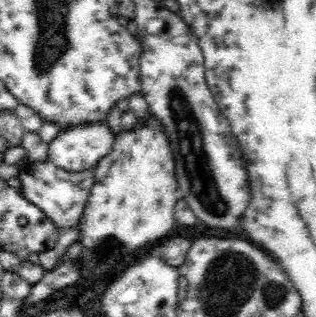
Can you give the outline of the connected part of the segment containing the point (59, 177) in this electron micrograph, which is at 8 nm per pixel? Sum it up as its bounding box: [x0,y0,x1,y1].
[16,159,95,271]

